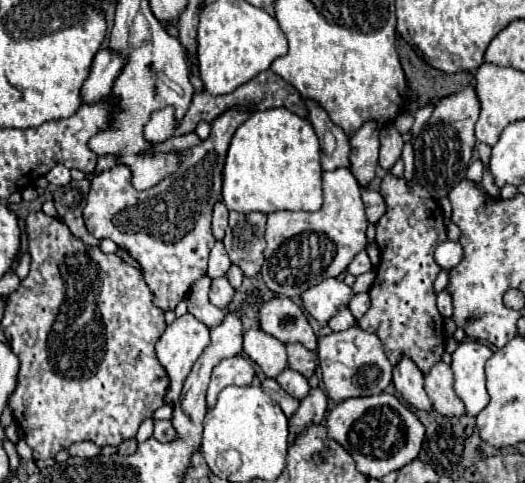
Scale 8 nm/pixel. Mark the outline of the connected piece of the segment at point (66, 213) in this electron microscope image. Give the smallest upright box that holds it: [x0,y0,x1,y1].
[53,178,99,246]

